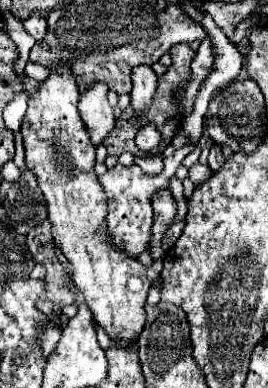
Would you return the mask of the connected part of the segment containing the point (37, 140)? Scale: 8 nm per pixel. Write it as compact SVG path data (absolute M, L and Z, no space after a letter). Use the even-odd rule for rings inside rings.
M57 64L49 68L51 92L37 90L29 96L29 108L21 122L21 134L25 140L25 164L35 172L37 184L45 196L51 236L71 264L71 278L79 292L85 296L95 322L105 334L117 342L117 346L129 348L141 334L145 324L145 298L151 283L158 280L163 261L150 266L131 260L125 252L109 242L105 232L105 192L93 172L95 150L87 142L85 124L77 112L79 90L69 64Z

